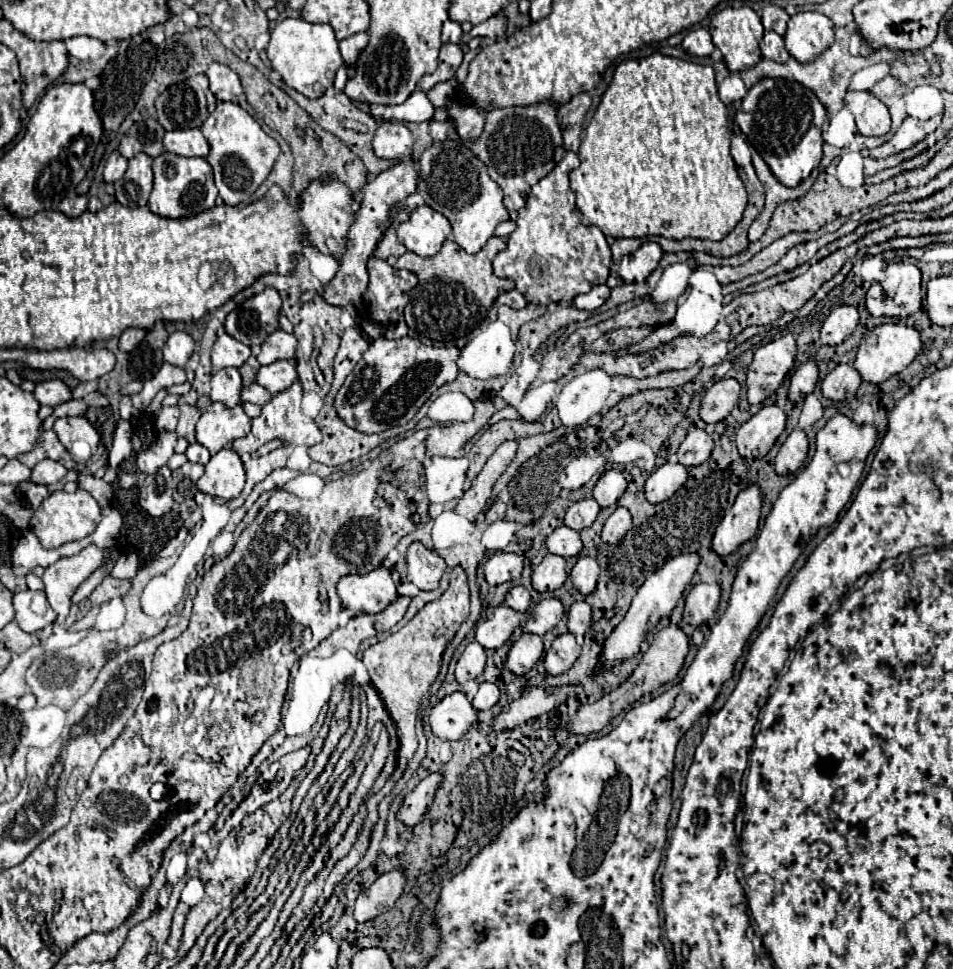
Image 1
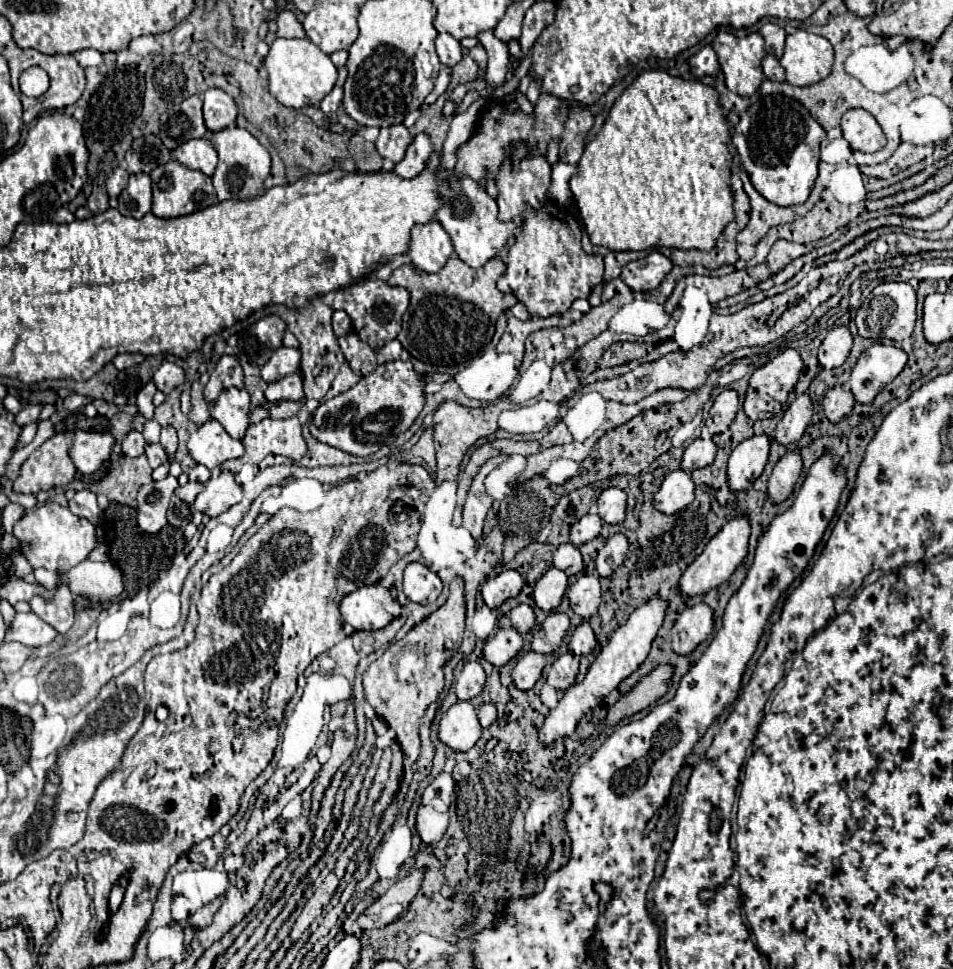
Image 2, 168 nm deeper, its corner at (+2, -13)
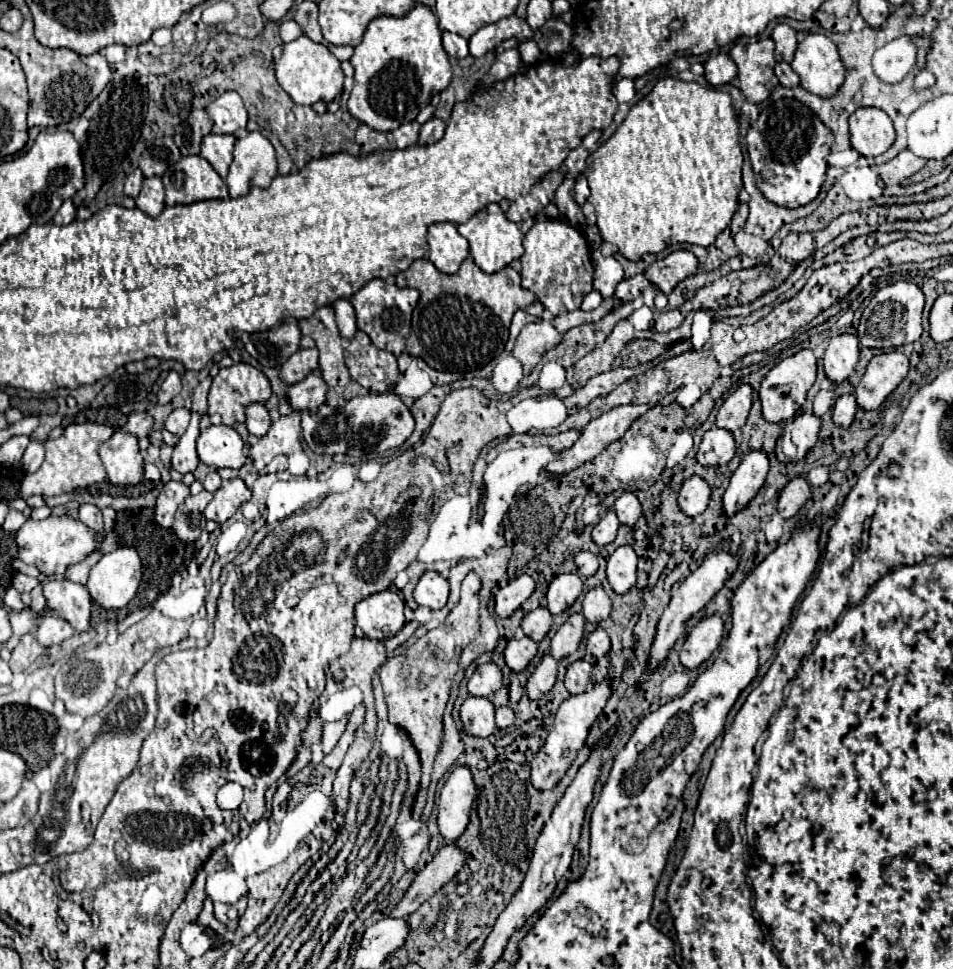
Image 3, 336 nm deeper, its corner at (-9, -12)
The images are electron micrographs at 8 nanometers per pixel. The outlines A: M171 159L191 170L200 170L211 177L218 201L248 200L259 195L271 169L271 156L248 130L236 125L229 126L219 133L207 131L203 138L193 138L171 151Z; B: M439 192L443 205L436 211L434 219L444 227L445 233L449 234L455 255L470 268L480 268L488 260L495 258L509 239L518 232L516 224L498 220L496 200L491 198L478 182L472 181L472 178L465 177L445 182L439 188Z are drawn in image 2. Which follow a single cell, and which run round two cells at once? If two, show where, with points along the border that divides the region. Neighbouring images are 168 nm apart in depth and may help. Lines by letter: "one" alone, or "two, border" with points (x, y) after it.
A: two, border (205, 136), (213, 145), (218, 158), (211, 177)
B: one

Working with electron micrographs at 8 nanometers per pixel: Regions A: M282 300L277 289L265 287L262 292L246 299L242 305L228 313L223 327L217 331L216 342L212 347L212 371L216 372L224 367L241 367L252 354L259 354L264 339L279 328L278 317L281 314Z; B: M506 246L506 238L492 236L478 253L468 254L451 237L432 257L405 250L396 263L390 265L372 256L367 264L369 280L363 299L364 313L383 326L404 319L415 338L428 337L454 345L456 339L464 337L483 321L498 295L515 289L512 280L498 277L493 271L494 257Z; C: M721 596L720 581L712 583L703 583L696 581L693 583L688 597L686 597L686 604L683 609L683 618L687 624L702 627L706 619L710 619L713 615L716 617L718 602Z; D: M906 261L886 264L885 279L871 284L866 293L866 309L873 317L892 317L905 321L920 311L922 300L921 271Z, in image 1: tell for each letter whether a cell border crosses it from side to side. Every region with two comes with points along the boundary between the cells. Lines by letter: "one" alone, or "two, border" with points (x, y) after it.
A: two, border (224, 327), (229, 334), (246, 344), (253, 353)
B: two, border (392, 266), (410, 270), (417, 278), (417, 282), (410, 289), (402, 318)
C: one
D: one

